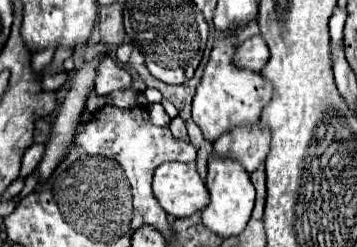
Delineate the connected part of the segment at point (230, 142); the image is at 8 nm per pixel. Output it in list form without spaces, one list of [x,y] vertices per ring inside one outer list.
[[[261,123],[253,127],[235,127],[213,143],[213,155],[229,157],[243,165],[247,173],[259,169],[269,153],[269,133],[261,129]]]

